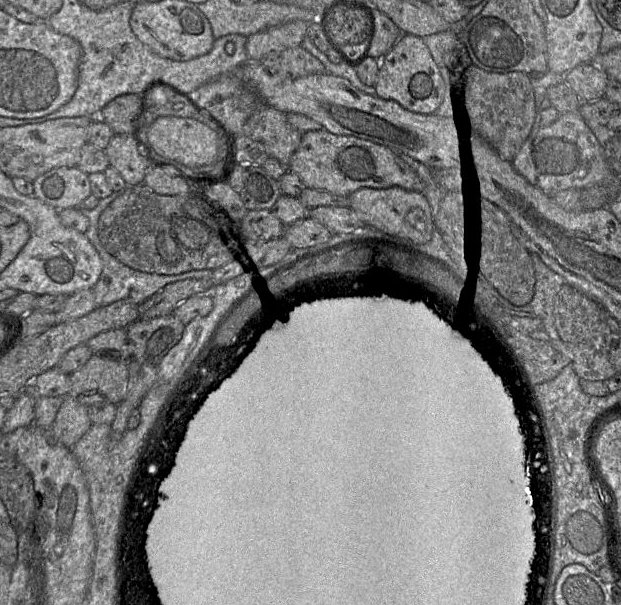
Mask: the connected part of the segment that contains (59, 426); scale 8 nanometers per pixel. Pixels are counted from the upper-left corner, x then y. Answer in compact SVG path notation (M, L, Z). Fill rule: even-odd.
M66 395L49 431L62 445L72 448L91 424L87 407L72 396Z

